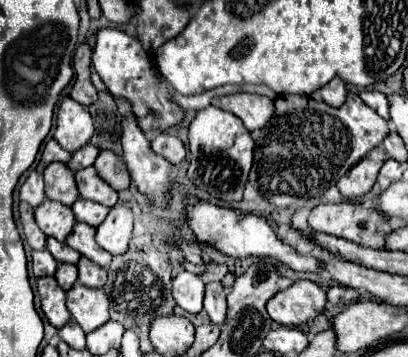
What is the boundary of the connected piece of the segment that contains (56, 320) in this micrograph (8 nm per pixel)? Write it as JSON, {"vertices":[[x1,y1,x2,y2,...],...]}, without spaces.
{"vertices":[[53,276,47,278,39,278,37,280,37,290,41,296,41,308,47,316,47,320,59,330,67,324,67,320,71,318,67,306,65,306,65,292,61,290,61,286,57,284,57,280]]}

